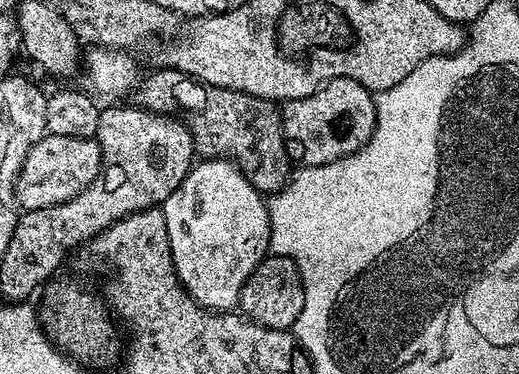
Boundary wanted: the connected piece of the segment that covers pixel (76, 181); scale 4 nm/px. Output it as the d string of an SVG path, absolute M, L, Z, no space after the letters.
M45 133L34 148L26 156L26 160L20 165L20 174L16 178L16 201L21 211L48 208L54 204L68 202L74 196L78 196L88 187L97 176L100 175L102 159L100 157L100 145L95 138L79 138L78 136L54 136Z

